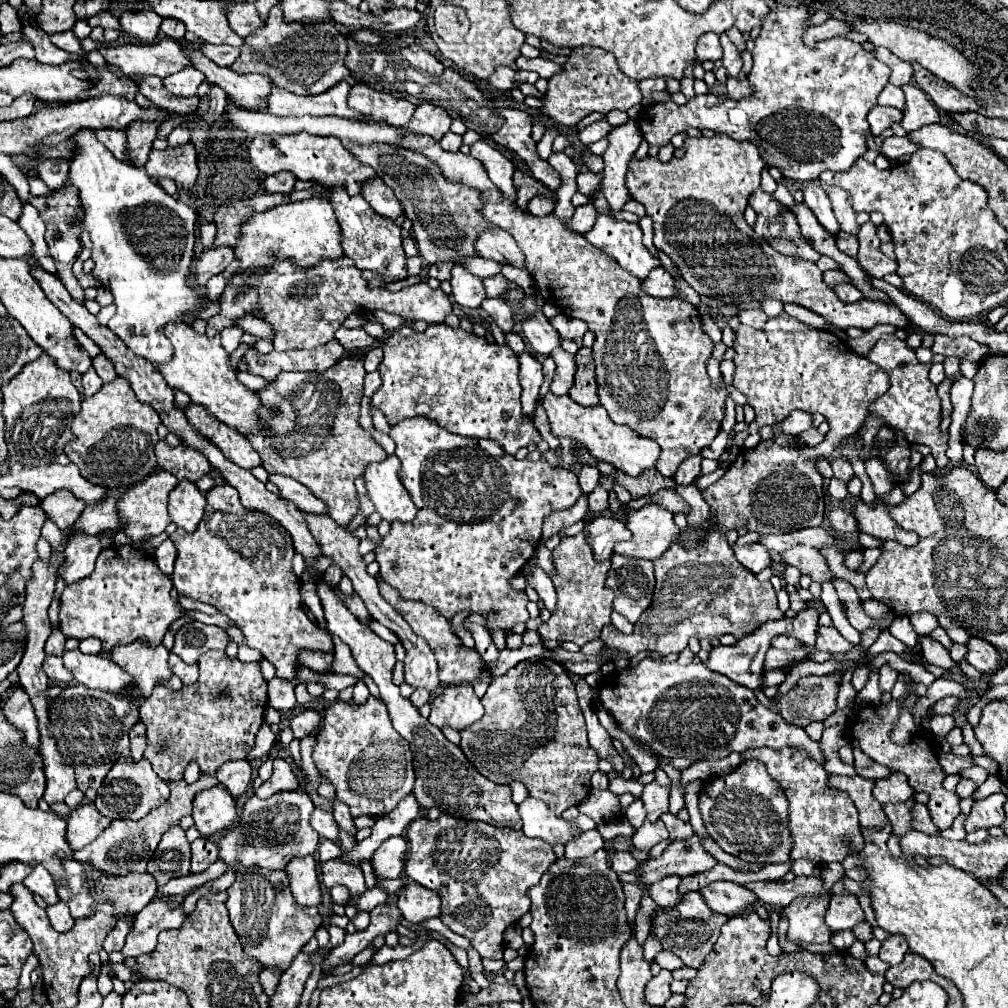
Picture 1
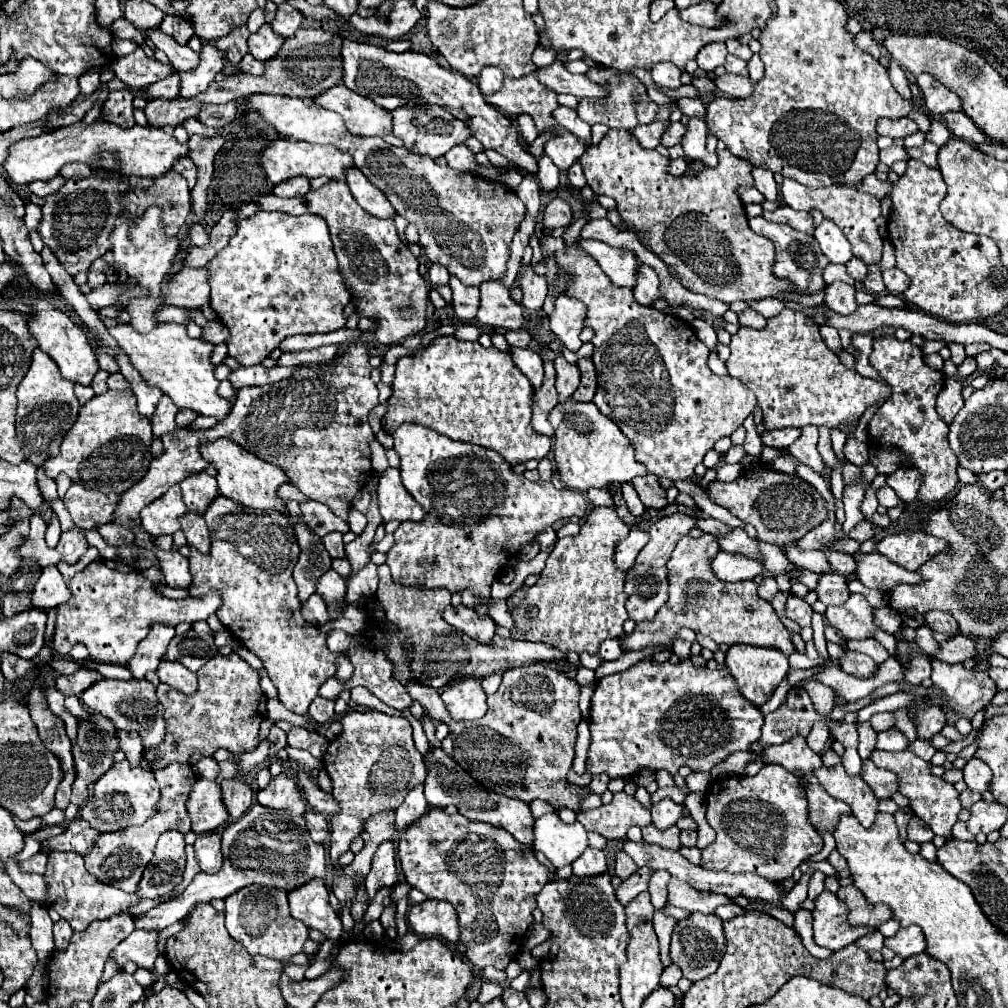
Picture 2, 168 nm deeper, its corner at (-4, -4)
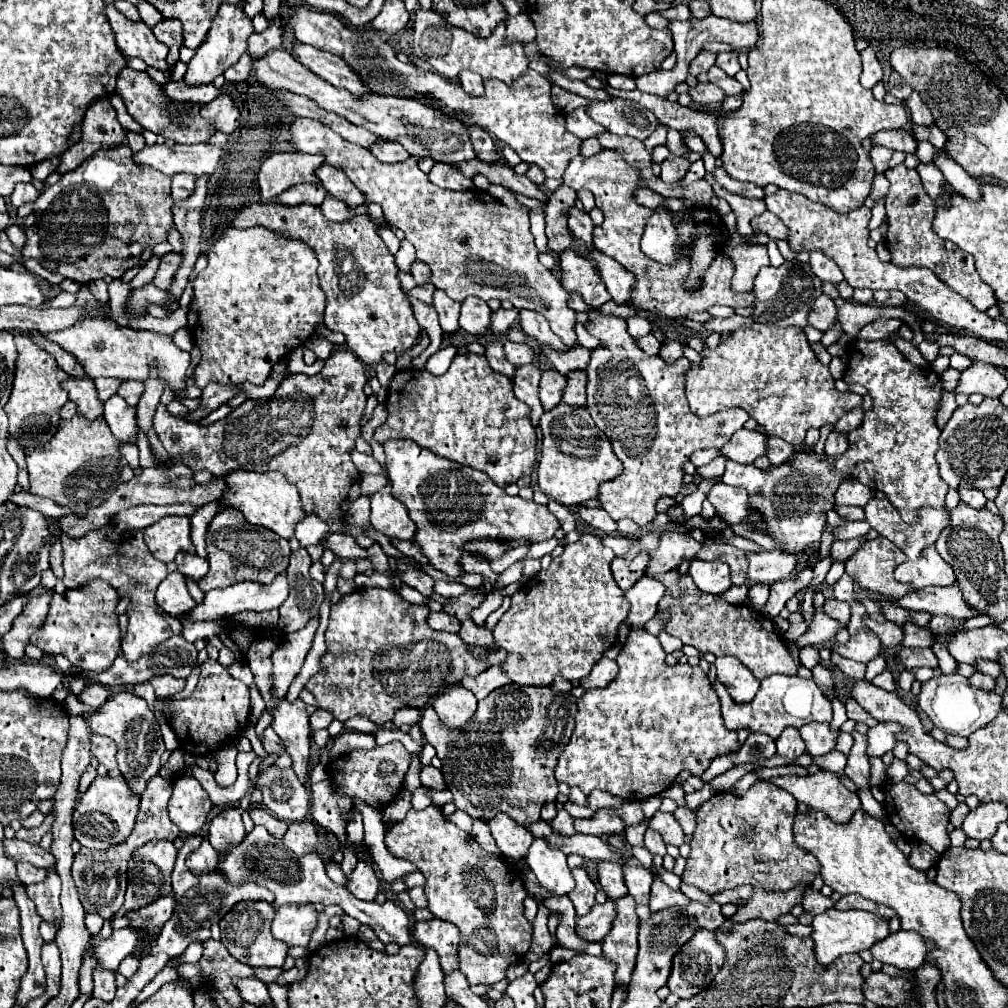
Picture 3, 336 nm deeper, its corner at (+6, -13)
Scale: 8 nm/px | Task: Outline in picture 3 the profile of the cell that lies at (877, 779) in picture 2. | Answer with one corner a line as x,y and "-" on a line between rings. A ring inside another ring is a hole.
854,731
852,737
854,737
854,745
848,755
848,765
846,765
844,773
860,789
860,787
868,785
868,781
870,781
870,759
866,755
866,735
860,735
858,731

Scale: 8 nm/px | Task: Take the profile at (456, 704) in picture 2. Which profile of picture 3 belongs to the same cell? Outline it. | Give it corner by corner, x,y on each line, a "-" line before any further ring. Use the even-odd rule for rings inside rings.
456,685
442,695
438,695
432,701
434,711
438,713
440,721
448,727
462,727
476,711
476,697
464,689
462,685

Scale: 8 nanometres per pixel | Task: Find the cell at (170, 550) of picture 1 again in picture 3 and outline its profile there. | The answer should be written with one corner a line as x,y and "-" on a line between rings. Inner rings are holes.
174,571
160,583
156,591
156,603
164,613
180,619
184,617
184,613
188,613
188,609
192,609
196,601
190,597
184,577
178,571

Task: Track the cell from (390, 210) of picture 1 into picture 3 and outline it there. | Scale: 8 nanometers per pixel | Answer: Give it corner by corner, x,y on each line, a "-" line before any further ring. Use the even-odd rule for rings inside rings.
320,165
316,169
316,177
320,179
322,187
334,195
336,199
344,201
350,207
358,207
364,205
364,195
356,189
356,185
352,185
352,181
348,181
348,177
344,177
344,173
340,173
338,169
332,169
330,165

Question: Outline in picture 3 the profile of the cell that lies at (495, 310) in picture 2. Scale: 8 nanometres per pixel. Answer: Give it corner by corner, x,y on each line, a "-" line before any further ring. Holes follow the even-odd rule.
468,297
462,301
462,311
460,311
460,329
472,335
486,335
488,333
488,323
490,323
490,307
476,299

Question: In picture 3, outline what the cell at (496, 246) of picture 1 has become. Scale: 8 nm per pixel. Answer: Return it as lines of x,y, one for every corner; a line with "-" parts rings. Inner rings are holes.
520,311
520,325
522,331
532,337
534,341
538,341
544,347
550,347
554,351
566,351
566,345
560,341
560,337
556,333
552,333
548,321
544,321
544,317
536,311

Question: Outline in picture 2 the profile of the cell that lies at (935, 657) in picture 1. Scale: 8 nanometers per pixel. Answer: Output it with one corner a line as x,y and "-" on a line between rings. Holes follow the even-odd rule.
932,658
932,682
944,690
948,704
966,718
972,718
996,694
986,672
964,670
962,664
942,664

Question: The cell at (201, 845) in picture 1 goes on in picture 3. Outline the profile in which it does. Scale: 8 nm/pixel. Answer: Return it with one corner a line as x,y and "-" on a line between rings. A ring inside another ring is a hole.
204,839
202,845
188,855
186,865
188,865
188,869
190,869
194,875
210,873
210,871
214,871
214,869
218,867
218,853
216,853
214,847
210,845
210,841

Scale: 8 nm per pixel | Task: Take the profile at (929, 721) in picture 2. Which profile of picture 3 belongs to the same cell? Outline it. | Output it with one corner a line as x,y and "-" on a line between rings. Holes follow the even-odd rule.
878,723
868,731
868,755
870,757
882,757
884,753
892,751
896,739
894,735
900,731
900,725
896,723

